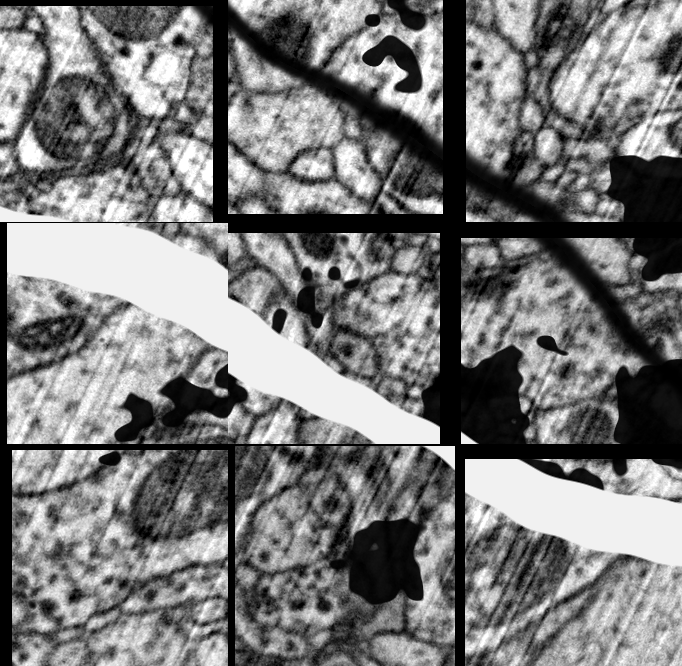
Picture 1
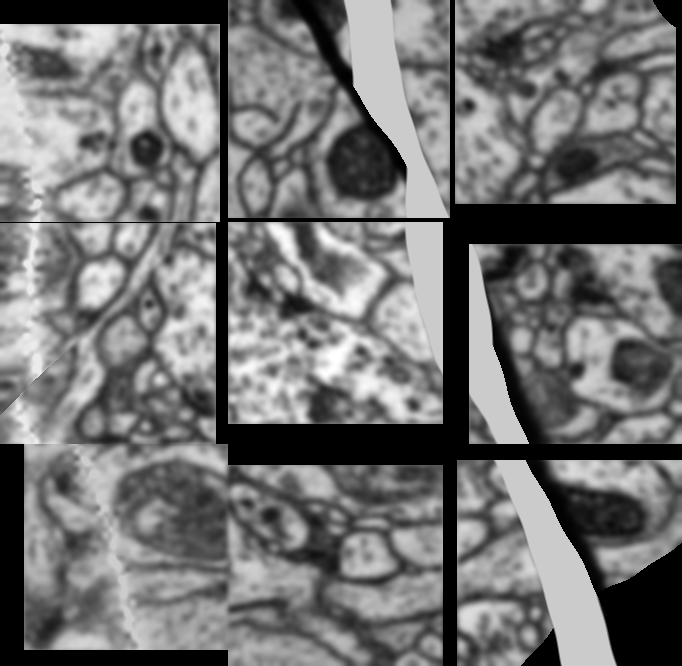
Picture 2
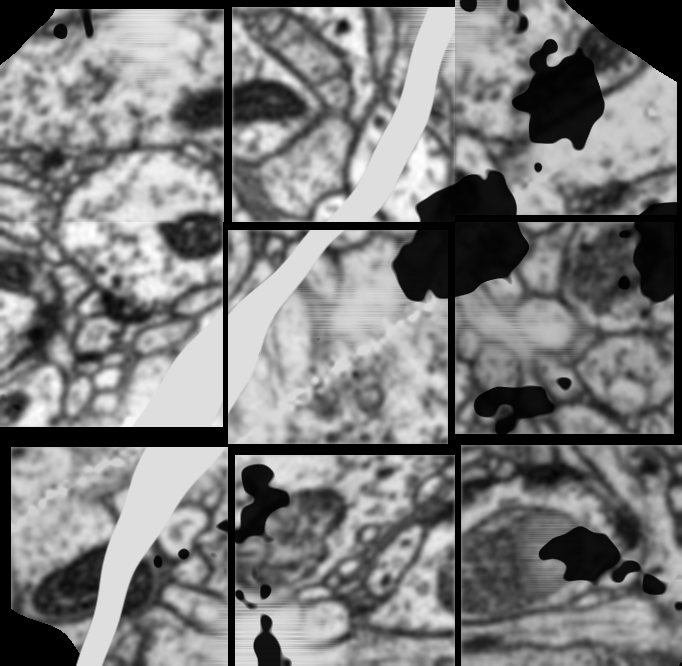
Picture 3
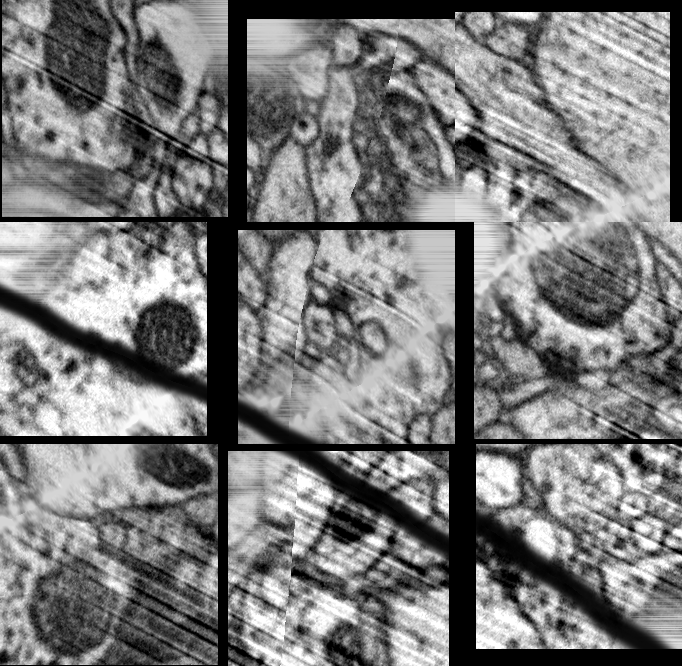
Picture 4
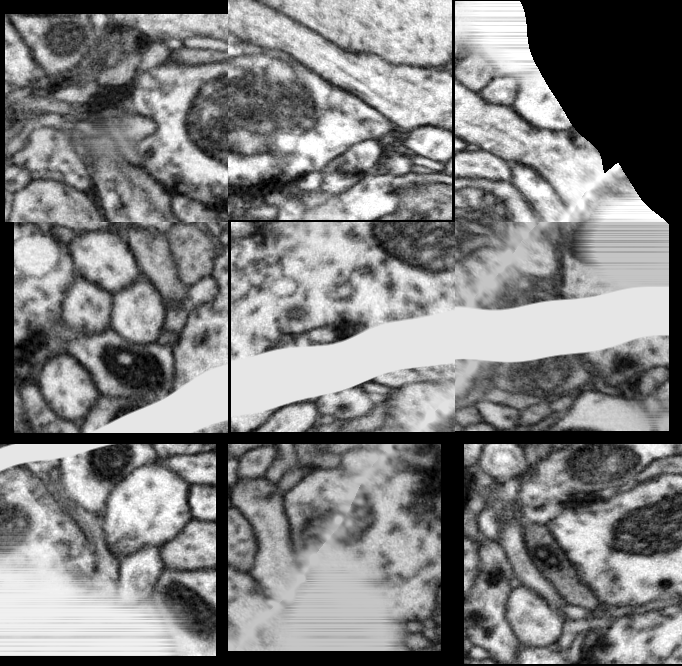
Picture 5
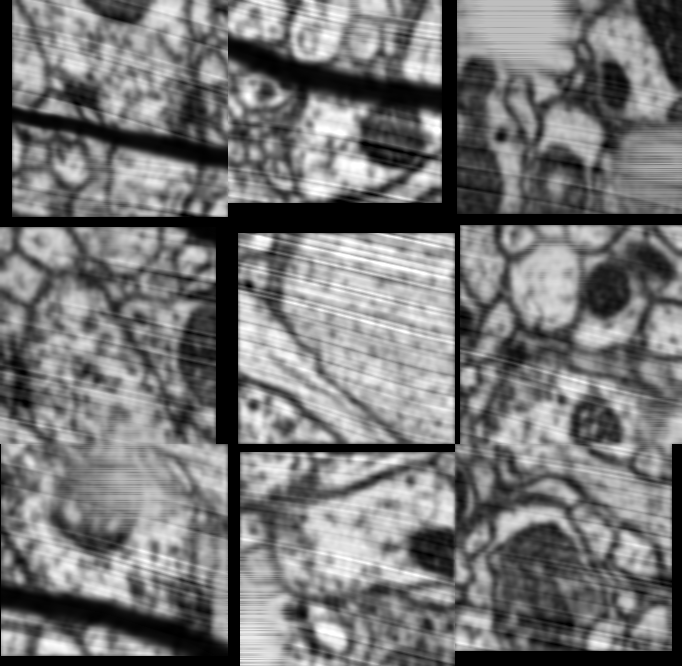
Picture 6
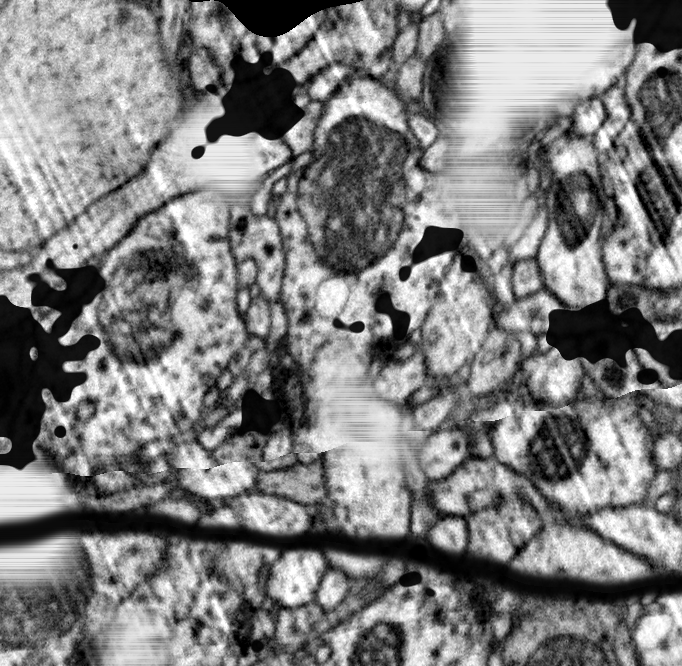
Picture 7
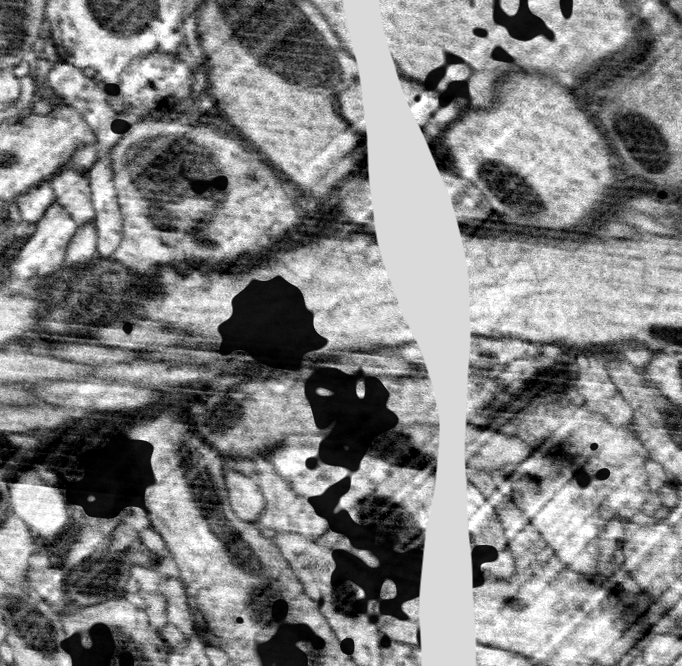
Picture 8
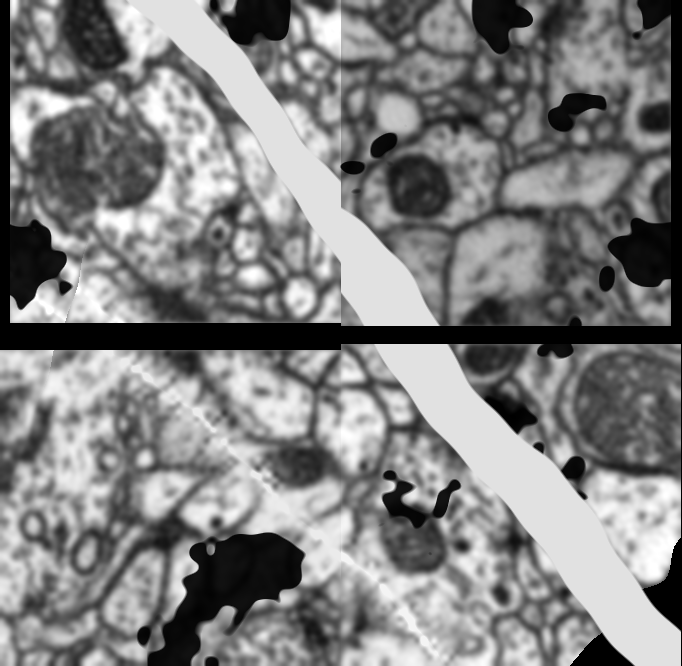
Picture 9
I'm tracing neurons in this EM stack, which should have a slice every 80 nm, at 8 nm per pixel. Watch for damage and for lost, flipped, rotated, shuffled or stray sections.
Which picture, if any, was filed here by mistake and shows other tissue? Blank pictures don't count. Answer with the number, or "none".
8

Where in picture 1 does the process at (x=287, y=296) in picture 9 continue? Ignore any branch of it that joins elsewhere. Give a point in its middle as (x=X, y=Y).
(x=351, y=167)

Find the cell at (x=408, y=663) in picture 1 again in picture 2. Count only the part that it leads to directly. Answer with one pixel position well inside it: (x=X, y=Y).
(x=76, y=518)

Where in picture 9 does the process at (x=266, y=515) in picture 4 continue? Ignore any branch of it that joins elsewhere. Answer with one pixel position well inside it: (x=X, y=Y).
(x=352, y=421)

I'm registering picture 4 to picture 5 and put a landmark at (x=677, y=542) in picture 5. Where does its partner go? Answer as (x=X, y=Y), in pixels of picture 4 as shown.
(x=53, y=58)

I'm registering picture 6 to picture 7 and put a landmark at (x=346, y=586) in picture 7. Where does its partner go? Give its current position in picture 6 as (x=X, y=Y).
(x=626, y=349)

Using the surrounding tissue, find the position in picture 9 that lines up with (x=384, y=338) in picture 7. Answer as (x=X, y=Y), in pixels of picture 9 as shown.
(x=220, y=218)

